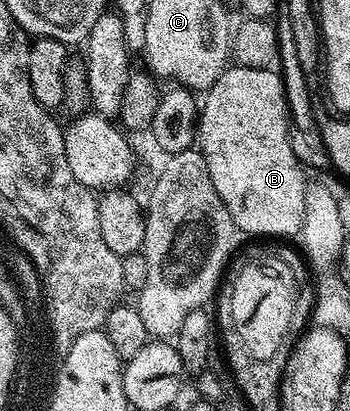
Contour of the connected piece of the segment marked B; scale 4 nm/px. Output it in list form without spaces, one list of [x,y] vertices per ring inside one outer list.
[[[231,65],[201,99],[196,146],[208,164],[208,176],[220,192],[220,200],[243,235],[301,235],[308,179],[302,175],[290,134],[286,89],[279,72]]]

